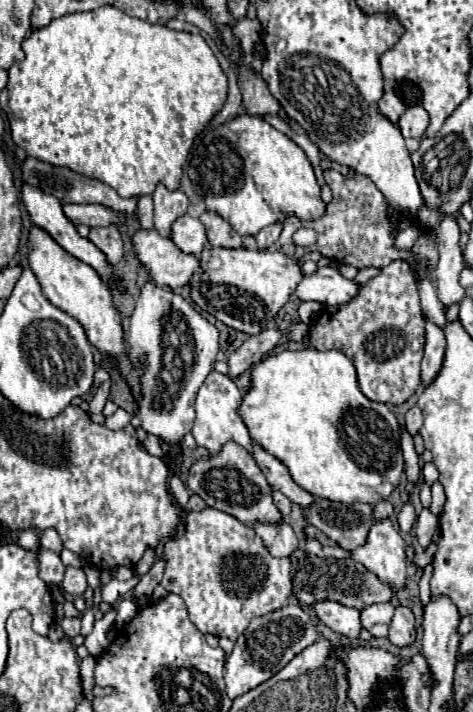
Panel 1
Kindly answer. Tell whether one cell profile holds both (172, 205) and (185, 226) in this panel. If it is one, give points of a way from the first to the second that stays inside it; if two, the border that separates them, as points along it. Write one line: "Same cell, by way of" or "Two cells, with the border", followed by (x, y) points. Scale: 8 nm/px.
Two cells, with the border (170, 237), (171, 226), (175, 223), (175, 220), (178, 220), (181, 216), (184, 216), (186, 213), (190, 212)

